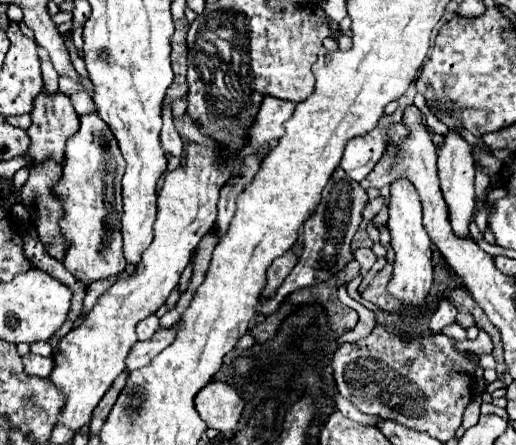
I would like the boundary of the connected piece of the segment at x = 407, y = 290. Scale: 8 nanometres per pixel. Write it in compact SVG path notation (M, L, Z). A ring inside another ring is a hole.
M396 180L390 184L390 244L396 252L394 260L394 274L388 284L388 292L398 296L404 306L422 306L430 288L432 288L432 252L430 252L430 238L422 226L422 204L418 198L416 188L408 184L408 180Z

